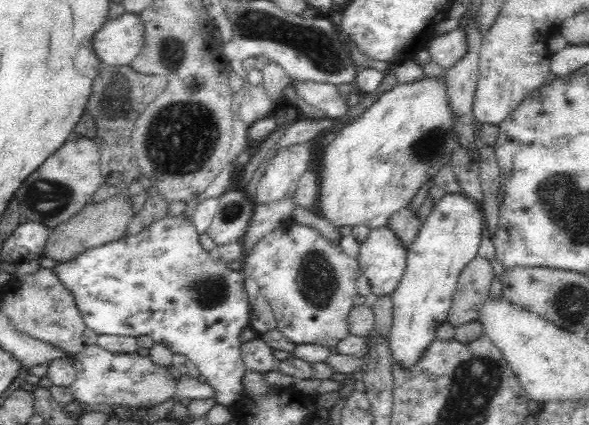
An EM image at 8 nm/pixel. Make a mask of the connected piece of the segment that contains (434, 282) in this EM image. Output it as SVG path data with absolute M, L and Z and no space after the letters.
M462 192L444 194L435 202L431 214L423 225L411 247L406 251L406 268L404 269L400 284L392 293L393 325L388 339L389 349L394 360L399 360L403 366L410 366L416 362L423 350L436 338L436 329L442 321L447 320L452 306L453 294L457 289L457 281L461 271L477 257L481 245L481 233L485 221L482 205Z

